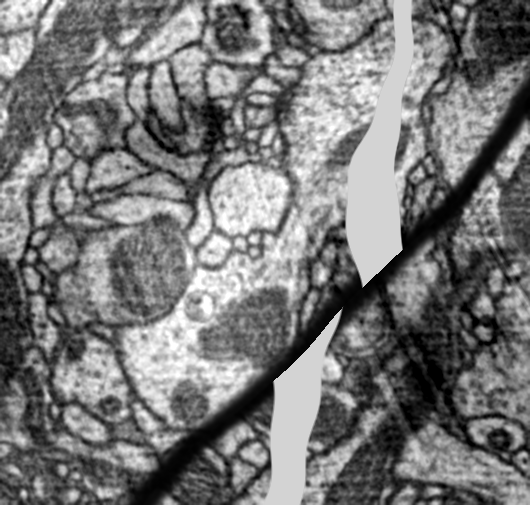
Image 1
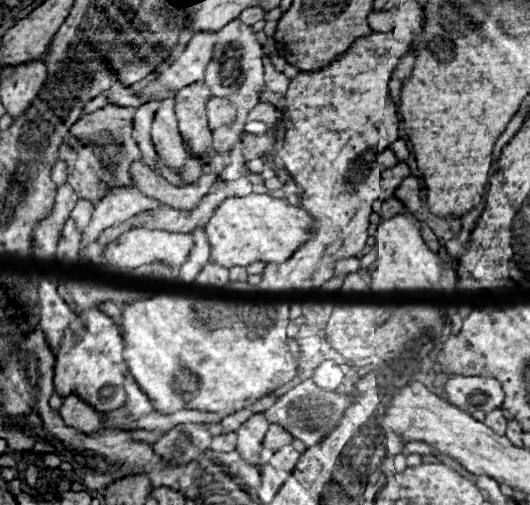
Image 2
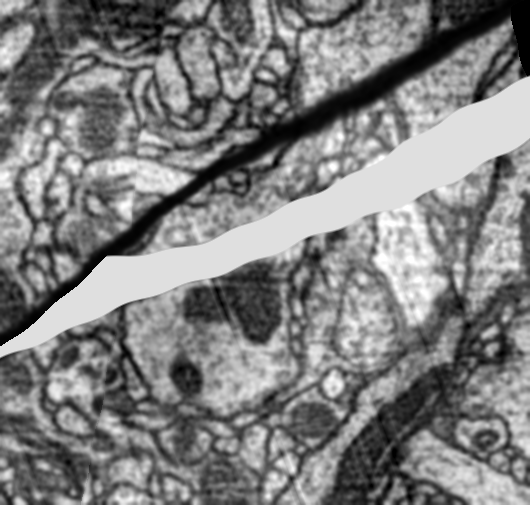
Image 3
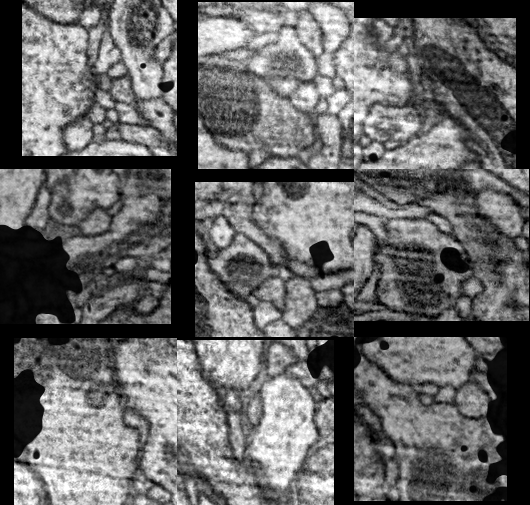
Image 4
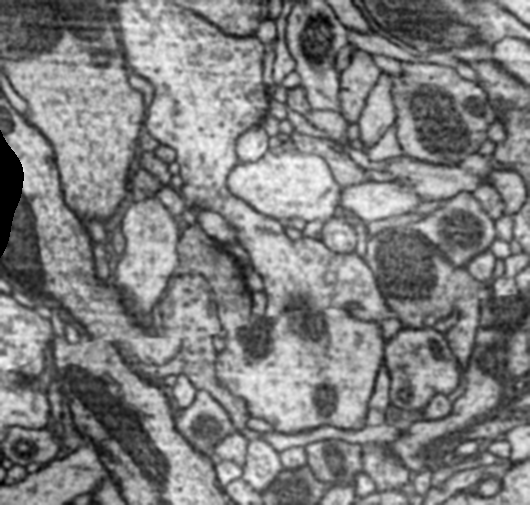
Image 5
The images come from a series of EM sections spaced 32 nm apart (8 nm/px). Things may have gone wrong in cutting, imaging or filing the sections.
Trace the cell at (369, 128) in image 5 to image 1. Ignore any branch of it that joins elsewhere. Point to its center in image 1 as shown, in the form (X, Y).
(164, 102)

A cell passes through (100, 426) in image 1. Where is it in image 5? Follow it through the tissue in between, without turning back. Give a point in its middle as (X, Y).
(439, 409)

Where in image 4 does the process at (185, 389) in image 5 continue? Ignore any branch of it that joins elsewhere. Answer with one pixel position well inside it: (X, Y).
(221, 235)

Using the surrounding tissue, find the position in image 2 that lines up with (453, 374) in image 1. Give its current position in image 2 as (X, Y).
(441, 337)

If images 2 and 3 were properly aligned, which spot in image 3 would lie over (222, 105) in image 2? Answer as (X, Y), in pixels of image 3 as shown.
(230, 48)

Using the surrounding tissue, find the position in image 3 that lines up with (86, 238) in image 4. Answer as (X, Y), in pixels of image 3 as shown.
(79, 438)

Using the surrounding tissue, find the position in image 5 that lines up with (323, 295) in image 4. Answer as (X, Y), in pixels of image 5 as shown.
(285, 453)

